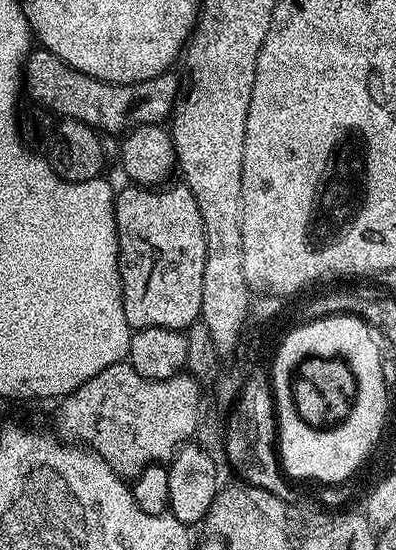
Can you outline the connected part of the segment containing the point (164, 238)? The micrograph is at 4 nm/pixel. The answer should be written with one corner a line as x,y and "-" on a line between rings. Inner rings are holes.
184,182
176,183
158,187
126,186
115,196
113,209
123,310
133,330
170,328
179,332
202,319
205,227
195,194
191,194

